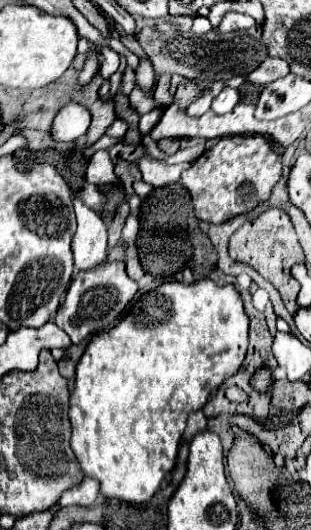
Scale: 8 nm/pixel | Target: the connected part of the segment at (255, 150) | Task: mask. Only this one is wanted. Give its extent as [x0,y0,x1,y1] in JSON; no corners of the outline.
[180,136,280,224]

